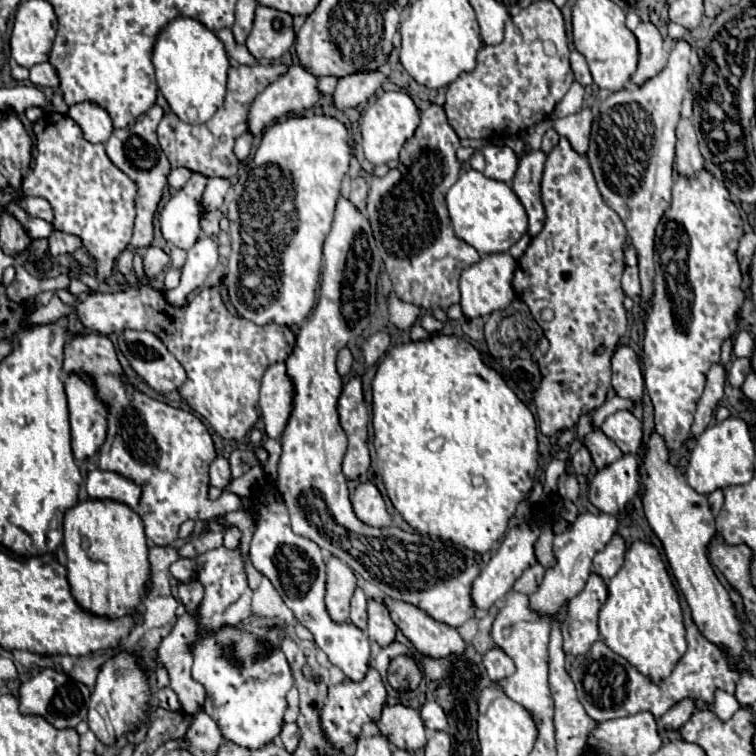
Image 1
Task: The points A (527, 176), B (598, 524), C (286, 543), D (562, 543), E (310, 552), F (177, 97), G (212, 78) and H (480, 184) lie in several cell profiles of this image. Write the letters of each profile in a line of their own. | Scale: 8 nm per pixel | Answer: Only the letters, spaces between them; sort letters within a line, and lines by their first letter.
A
B D
C E
F G
H

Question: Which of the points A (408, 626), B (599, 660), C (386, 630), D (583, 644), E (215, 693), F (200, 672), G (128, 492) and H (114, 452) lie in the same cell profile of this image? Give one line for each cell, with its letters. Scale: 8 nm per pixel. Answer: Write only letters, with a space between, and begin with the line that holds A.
A
B
C
D
E F
G
H

